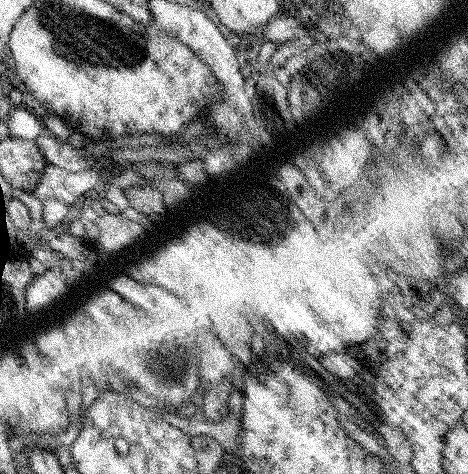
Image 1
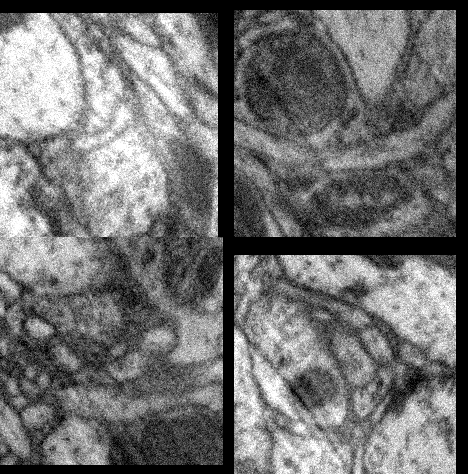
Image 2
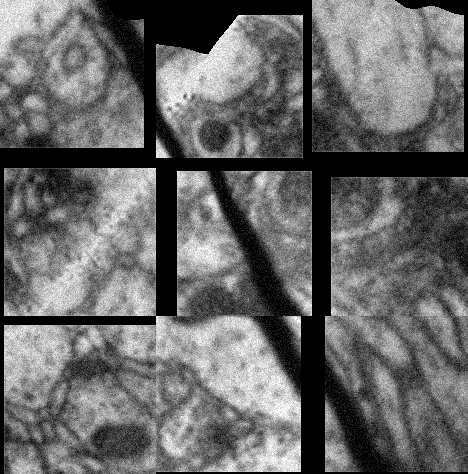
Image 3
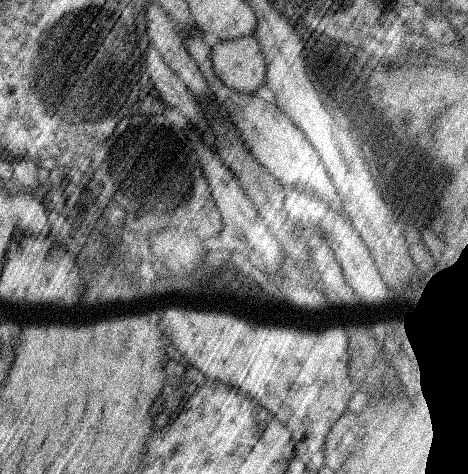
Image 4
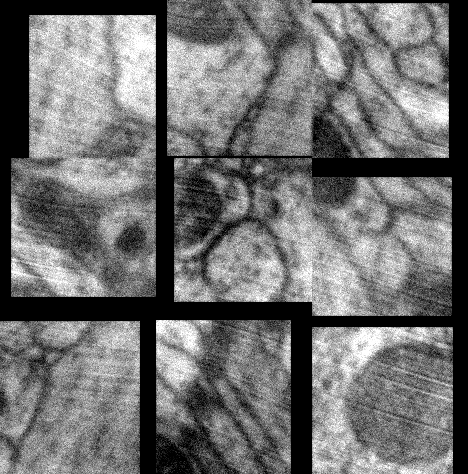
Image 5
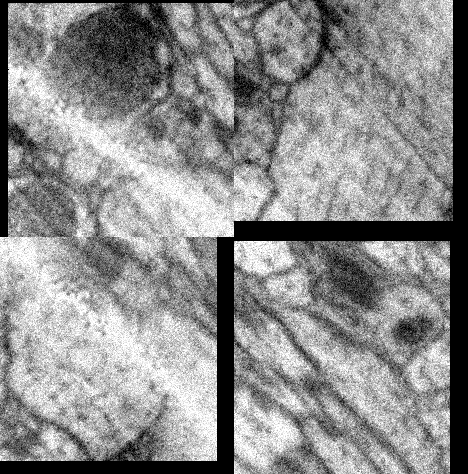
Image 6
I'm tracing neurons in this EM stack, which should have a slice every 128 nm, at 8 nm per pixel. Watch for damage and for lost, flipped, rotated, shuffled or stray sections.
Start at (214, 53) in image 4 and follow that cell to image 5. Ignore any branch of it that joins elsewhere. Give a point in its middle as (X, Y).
(424, 64)

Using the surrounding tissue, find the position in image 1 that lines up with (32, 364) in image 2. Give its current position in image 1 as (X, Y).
(98, 206)

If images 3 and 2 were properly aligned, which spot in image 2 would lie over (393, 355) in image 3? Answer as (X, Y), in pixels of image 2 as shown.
(122, 41)

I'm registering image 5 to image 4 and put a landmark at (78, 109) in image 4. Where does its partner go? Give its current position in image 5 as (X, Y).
(416, 445)

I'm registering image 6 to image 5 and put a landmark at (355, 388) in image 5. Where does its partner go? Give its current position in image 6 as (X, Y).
(64, 47)

